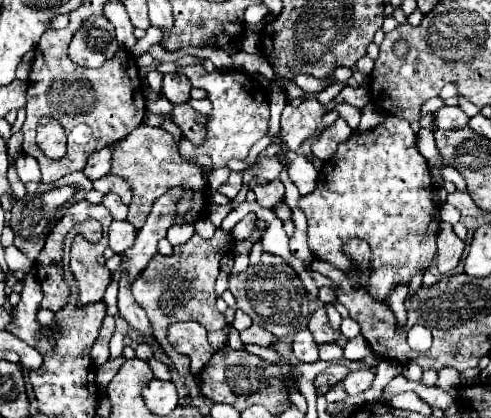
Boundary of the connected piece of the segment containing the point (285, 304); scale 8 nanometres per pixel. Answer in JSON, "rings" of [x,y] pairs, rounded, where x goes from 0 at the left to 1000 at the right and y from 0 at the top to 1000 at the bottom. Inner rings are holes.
{"rings":[[[523,629],[523,634],[507,634],[503,648],[495,653],[466,658],[466,696],[483,720],[483,739],[499,744],[515,763],[515,773],[540,782],[560,806],[589,806],[601,801],[609,787],[625,782],[629,715],[609,677],[613,677],[609,658],[589,634],[548,639]]]}

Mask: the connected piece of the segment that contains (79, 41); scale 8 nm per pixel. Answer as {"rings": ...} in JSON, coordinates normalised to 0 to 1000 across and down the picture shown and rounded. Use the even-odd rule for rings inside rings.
{"rings":[[[189,36],[157,69],[141,108],[141,136],[165,160],[202,160],[242,117],[234,65],[210,41]]]}

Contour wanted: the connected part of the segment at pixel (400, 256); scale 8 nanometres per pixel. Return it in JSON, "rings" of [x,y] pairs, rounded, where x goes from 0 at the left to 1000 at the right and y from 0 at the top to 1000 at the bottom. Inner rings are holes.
{"rings":[[[792,270],[776,299],[756,313],[727,313],[703,342],[695,342],[682,361],[682,376],[662,385],[662,400],[650,404],[646,452],[633,467],[609,476],[609,495],[625,519],[629,548],[629,596],[646,620],[670,624],[695,644],[711,639],[711,620],[695,610],[695,586],[707,572],[731,567],[743,572],[756,591],[756,663],[752,682],[743,682],[747,701],[756,701],[772,720],[788,720],[796,691],[817,672],[837,672],[849,648],[866,648],[878,620],[890,605],[890,553],[894,553],[894,490],[878,481],[878,462],[886,447],[878,443],[874,400],[866,376],[845,352],[845,318],[837,299]]]}

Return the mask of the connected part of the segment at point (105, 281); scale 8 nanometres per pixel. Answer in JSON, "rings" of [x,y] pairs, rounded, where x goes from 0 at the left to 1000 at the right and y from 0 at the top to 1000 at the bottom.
{"rings":[[[181,591],[181,600],[145,600],[141,639],[145,639],[145,648],[149,648],[149,663],[153,663],[157,682],[161,682],[161,715],[157,715],[161,730],[185,730],[185,725],[206,720],[210,706],[214,706],[214,691],[218,691],[218,682],[222,682],[222,672],[226,672],[226,648],[198,624],[202,610],[189,605],[185,596],[189,596],[189,591]]]}

